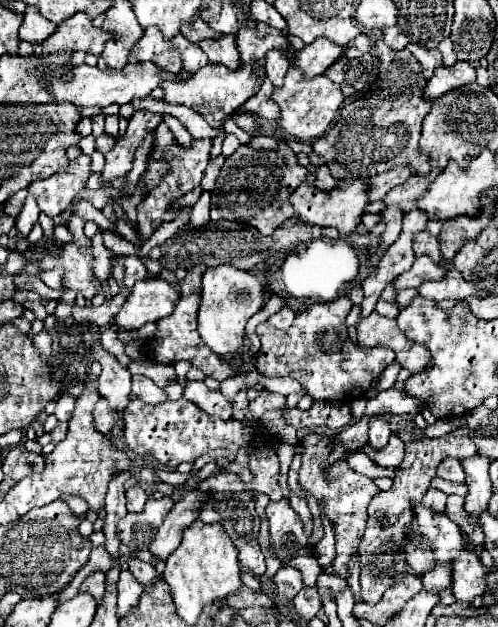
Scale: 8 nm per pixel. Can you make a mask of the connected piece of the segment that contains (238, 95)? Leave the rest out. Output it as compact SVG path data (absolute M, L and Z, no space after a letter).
M259 24L255 30L249 28L241 28L241 34L237 34L237 48L241 52L241 68L231 72L225 66L219 64L207 64L205 68L197 70L195 74L191 74L187 80L183 82L175 82L175 80L165 80L161 82L161 90L165 92L165 98L169 104L183 104L189 106L191 110L199 112L205 116L205 120L213 126L213 128L221 128L225 118L237 110L247 98L251 98L251 94L255 94L255 90L259 90L261 80L265 78L265 70L263 70L263 58L269 50L273 48L283 48L287 50L287 56L293 58L293 50L289 50L287 40L281 36L279 30L271 28L271 26L263 26Z

